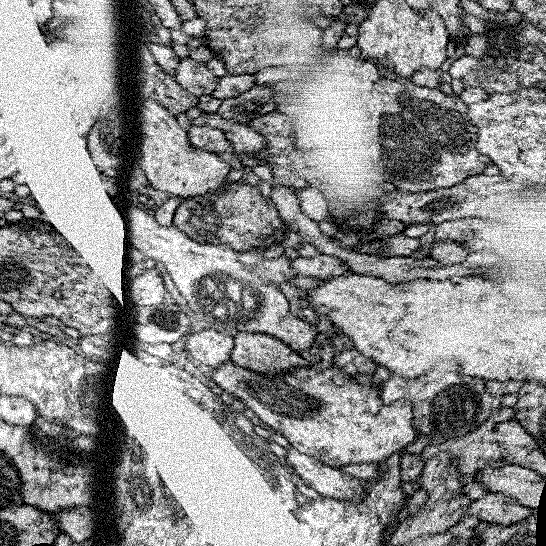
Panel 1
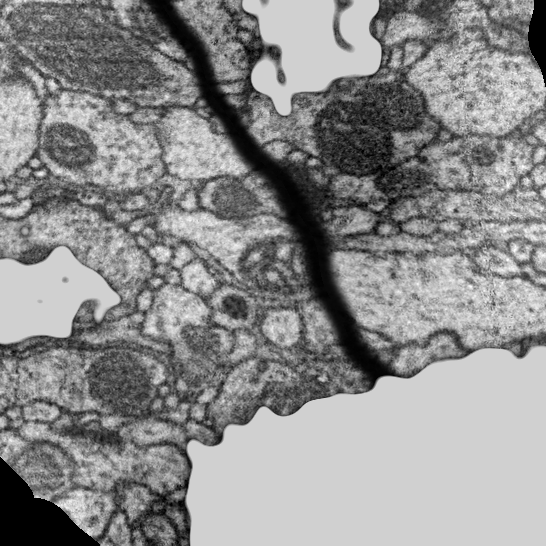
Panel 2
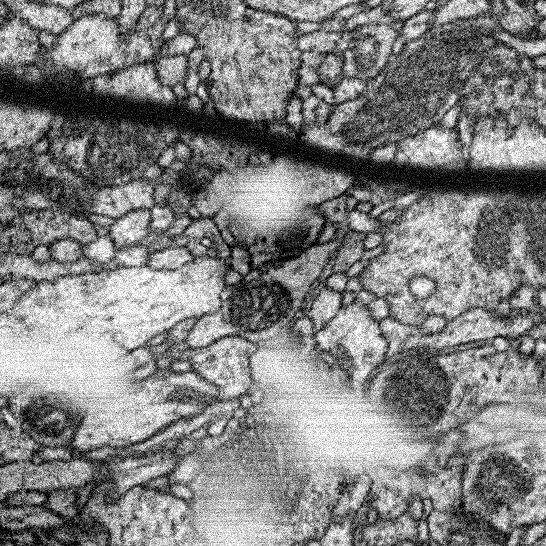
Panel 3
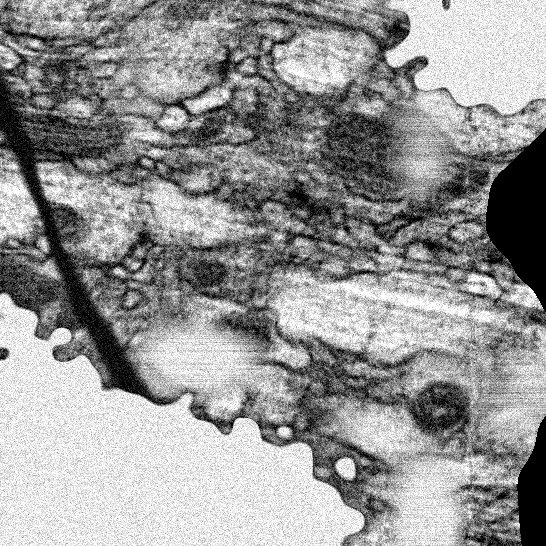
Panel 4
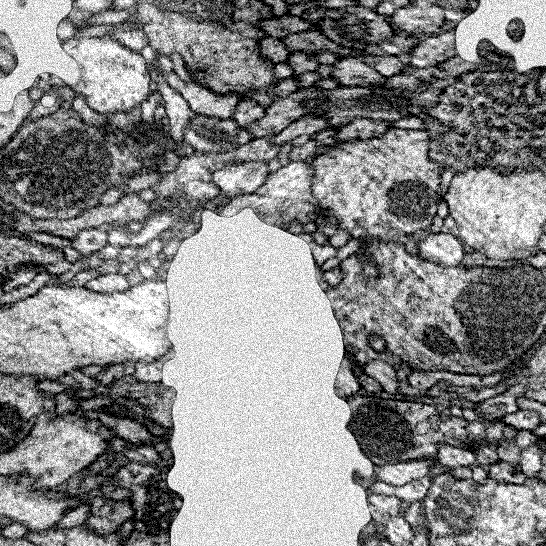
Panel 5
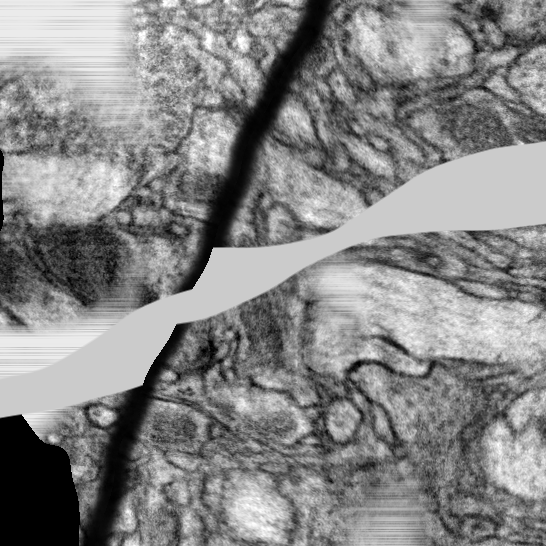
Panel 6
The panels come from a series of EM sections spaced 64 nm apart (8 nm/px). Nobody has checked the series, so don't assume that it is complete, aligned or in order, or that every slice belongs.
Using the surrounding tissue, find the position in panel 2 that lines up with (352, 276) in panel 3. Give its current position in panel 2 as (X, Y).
(170, 259)

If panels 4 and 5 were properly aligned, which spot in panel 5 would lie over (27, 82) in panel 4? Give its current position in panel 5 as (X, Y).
(394, 43)

